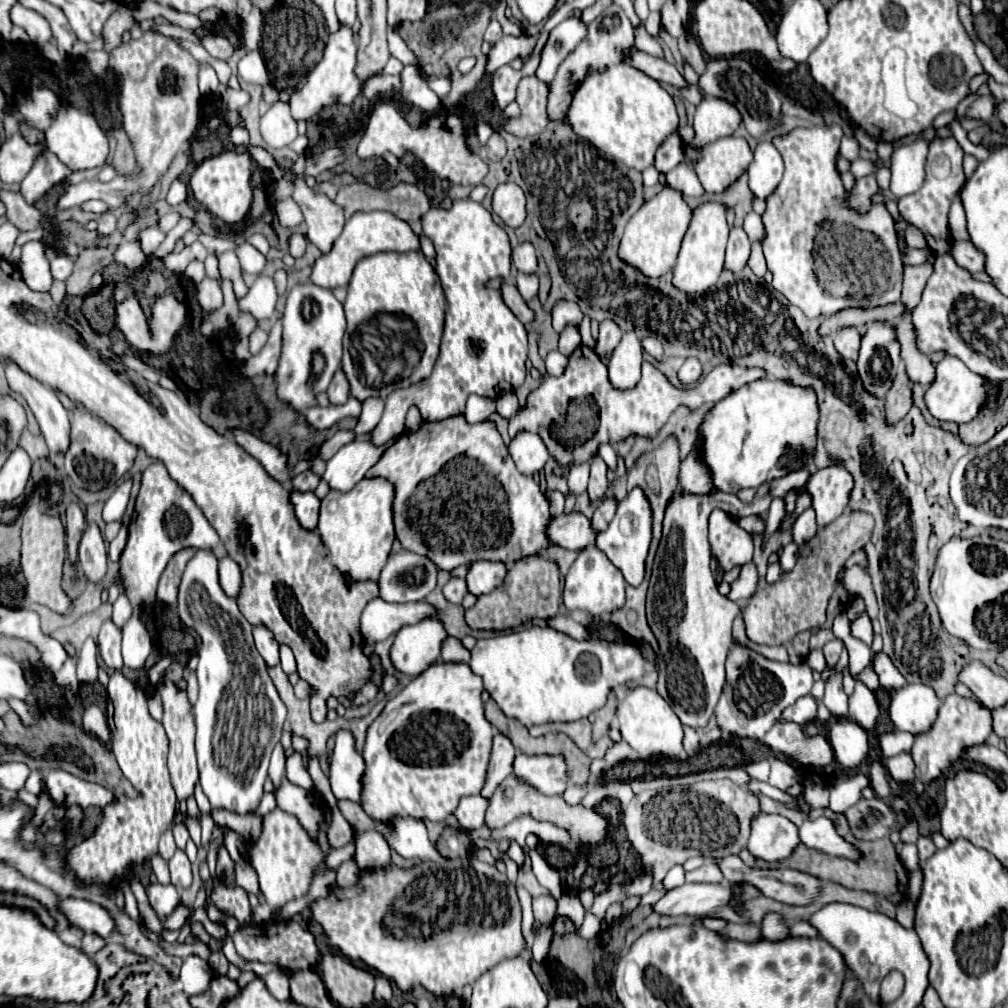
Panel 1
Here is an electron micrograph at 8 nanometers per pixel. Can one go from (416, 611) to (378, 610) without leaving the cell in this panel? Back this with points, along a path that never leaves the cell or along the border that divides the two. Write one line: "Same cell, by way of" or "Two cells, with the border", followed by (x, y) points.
Same cell, by way of (397, 615)

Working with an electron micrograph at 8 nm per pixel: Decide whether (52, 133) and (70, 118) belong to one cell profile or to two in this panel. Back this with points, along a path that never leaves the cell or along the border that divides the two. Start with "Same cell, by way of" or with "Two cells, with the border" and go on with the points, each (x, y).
Same cell, by way of (61, 126)

